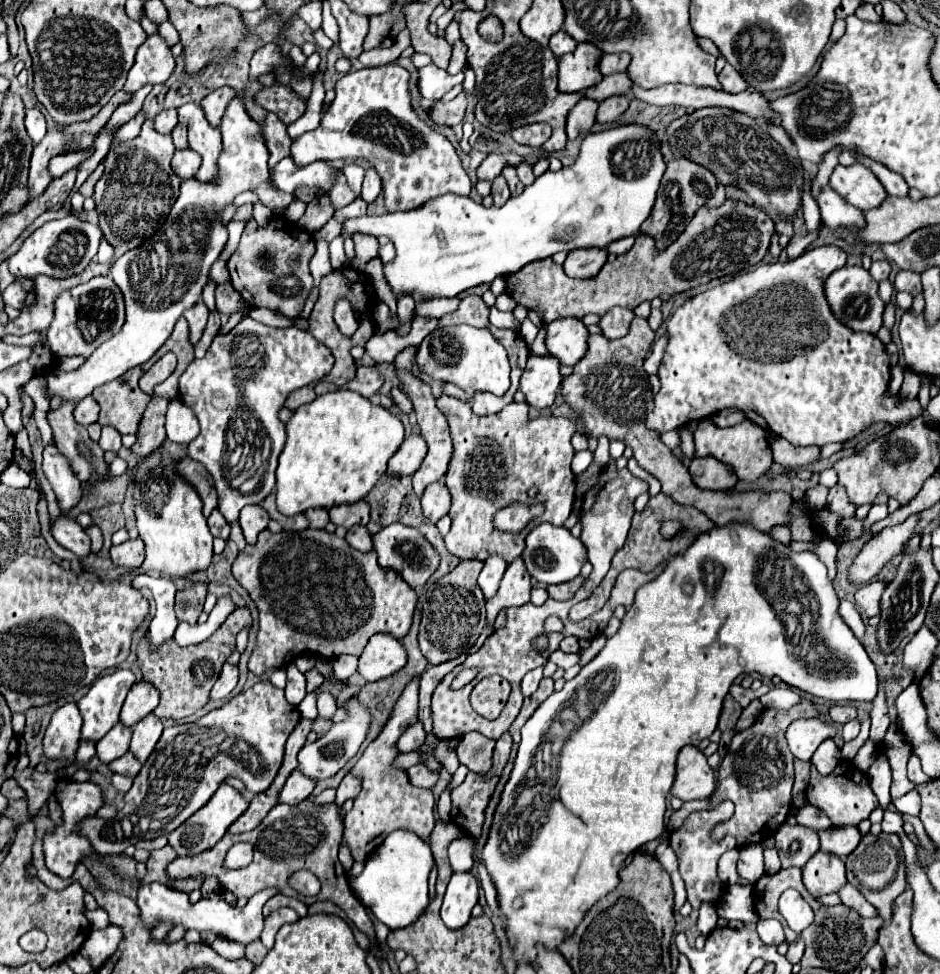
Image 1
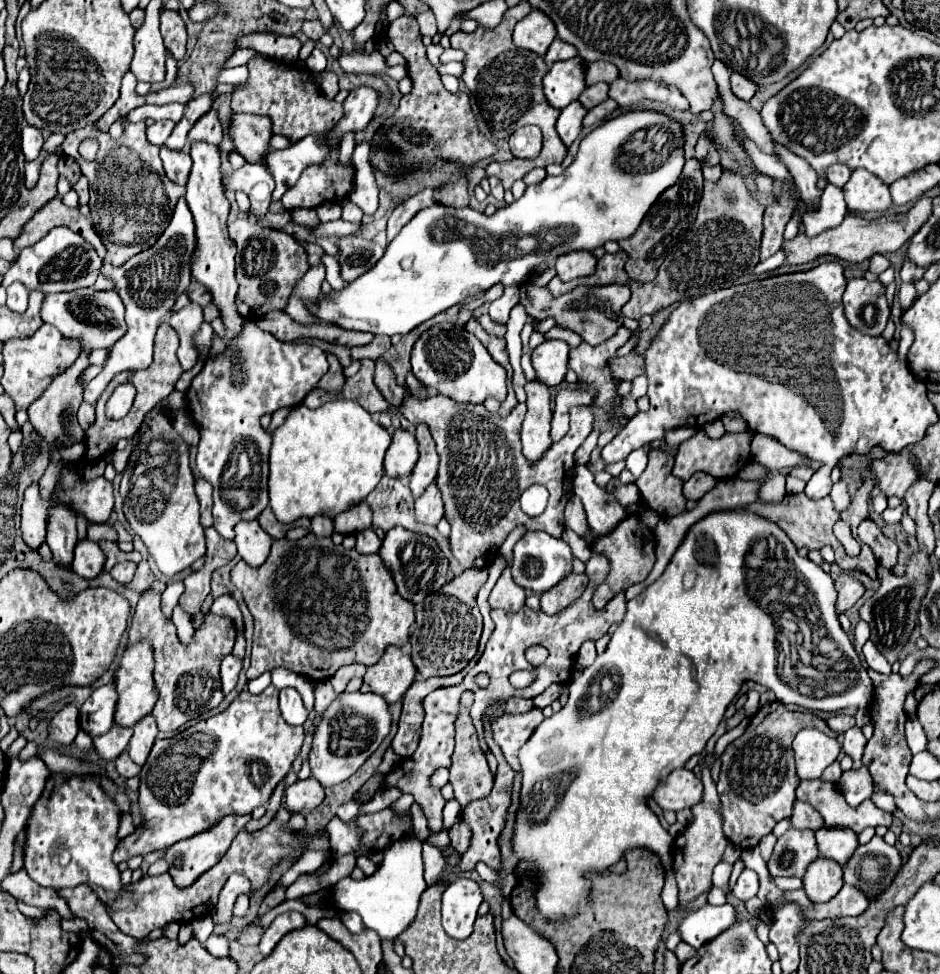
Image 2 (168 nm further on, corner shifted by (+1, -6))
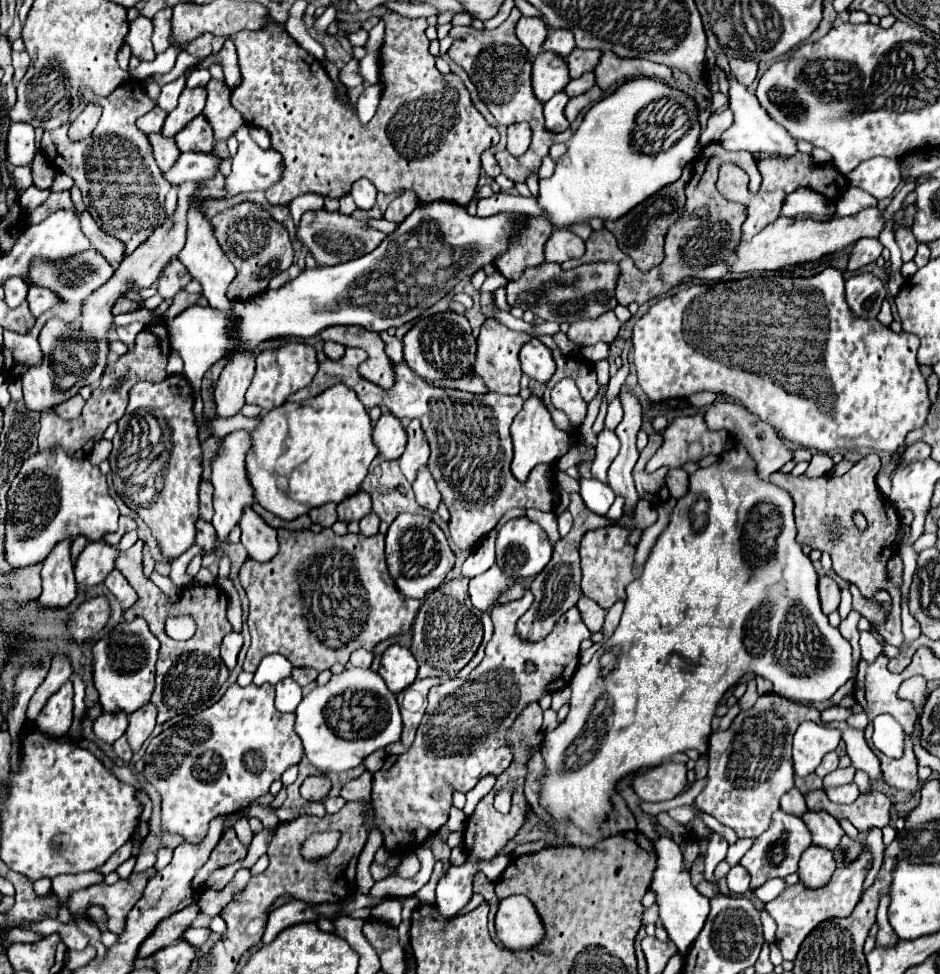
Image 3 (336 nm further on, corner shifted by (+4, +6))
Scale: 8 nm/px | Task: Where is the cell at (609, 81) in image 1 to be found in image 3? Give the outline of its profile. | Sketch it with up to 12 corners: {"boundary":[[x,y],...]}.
{"boundary":[[585,73],[565,87],[569,97],[587,93],[595,85],[595,75]]}

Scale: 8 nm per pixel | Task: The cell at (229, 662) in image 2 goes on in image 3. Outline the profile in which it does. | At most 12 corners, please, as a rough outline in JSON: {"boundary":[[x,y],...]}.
{"boundary":[[229,633],[221,643],[221,659],[229,671],[237,665],[241,633]]}

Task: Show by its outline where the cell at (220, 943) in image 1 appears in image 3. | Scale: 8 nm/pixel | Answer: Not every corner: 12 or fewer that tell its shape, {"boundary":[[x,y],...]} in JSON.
{"boundary":[[187,929],[181,939],[191,945],[203,945],[211,929]]}

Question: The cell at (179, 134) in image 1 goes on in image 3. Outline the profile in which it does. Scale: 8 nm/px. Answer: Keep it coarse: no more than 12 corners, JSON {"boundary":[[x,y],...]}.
{"boundary":[[185,87],[161,133],[175,137],[203,111],[205,87]]}

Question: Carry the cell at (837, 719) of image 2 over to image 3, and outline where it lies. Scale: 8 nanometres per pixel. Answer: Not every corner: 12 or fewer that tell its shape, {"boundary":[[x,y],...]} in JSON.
{"boundary":[[833,705],[821,713],[825,723],[845,721],[851,715],[851,709]]}

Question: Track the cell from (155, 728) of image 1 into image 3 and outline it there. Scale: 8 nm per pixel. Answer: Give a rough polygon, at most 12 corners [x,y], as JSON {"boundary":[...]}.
{"boundary":[[147,703],[129,715],[125,735],[135,753],[155,727],[157,709]]}

